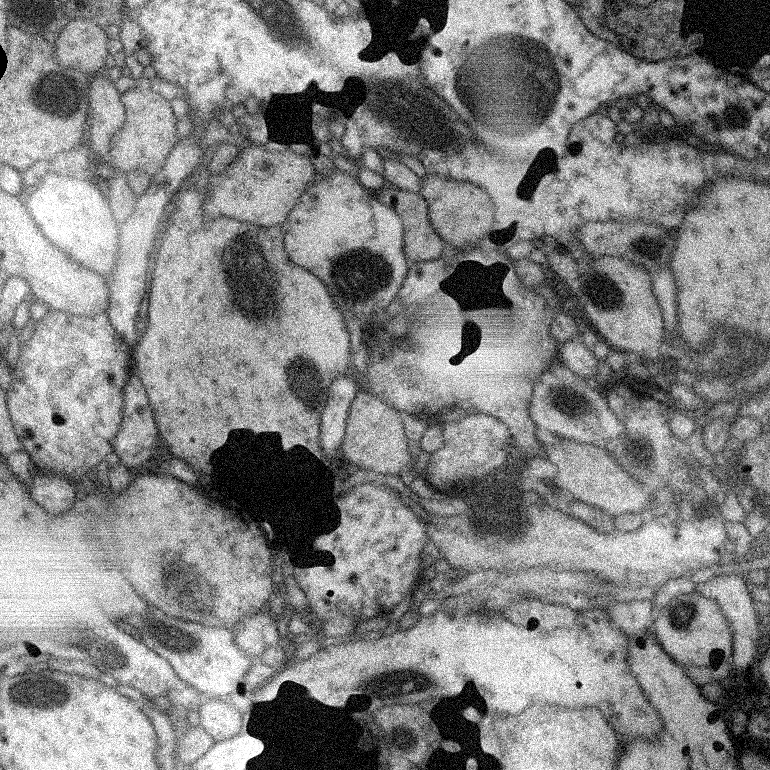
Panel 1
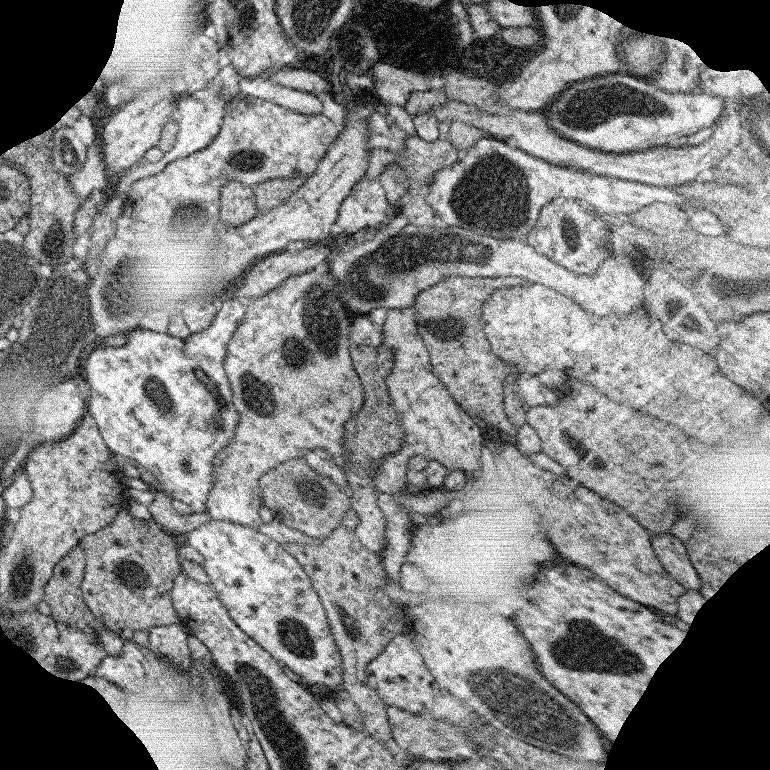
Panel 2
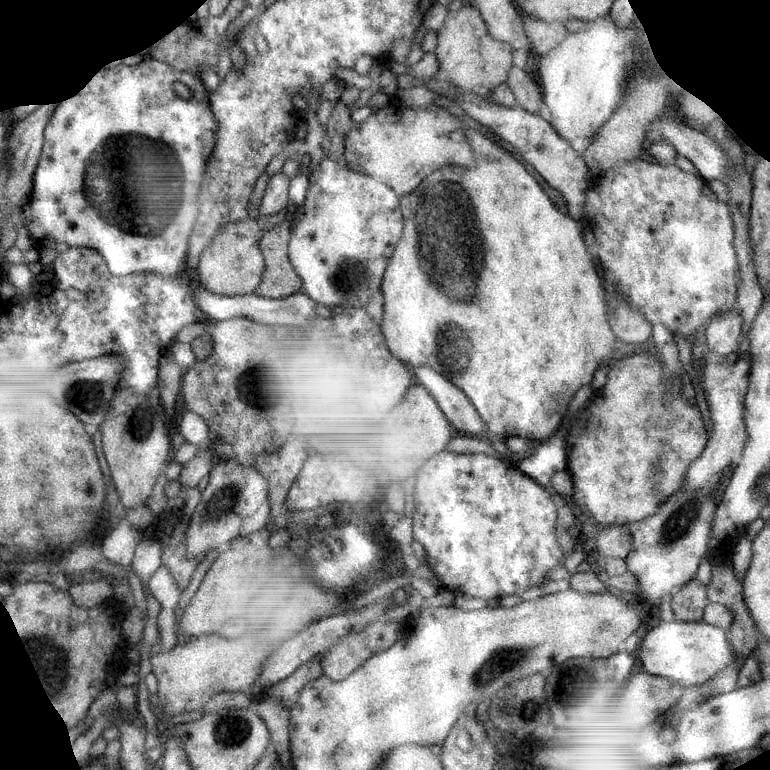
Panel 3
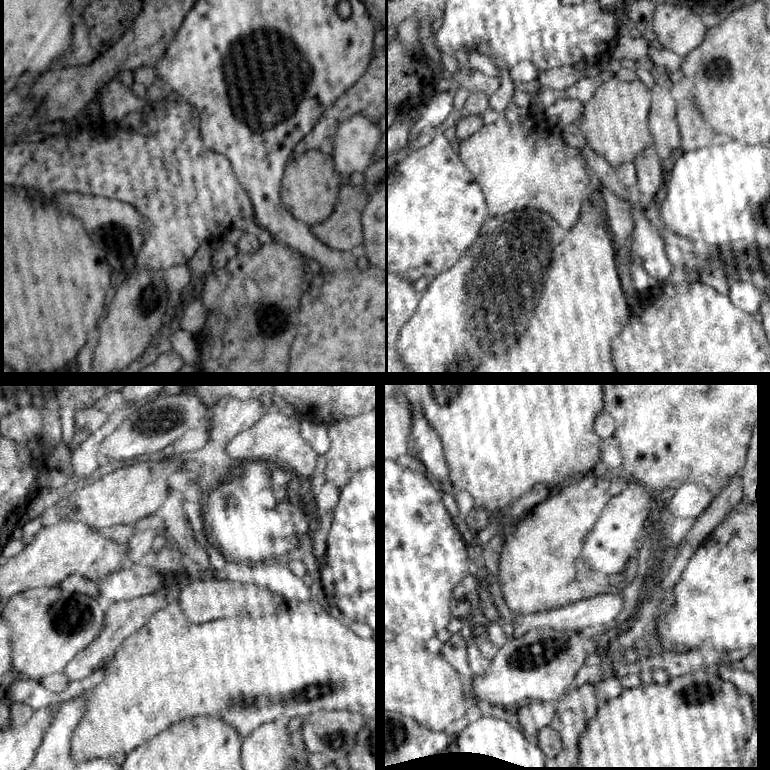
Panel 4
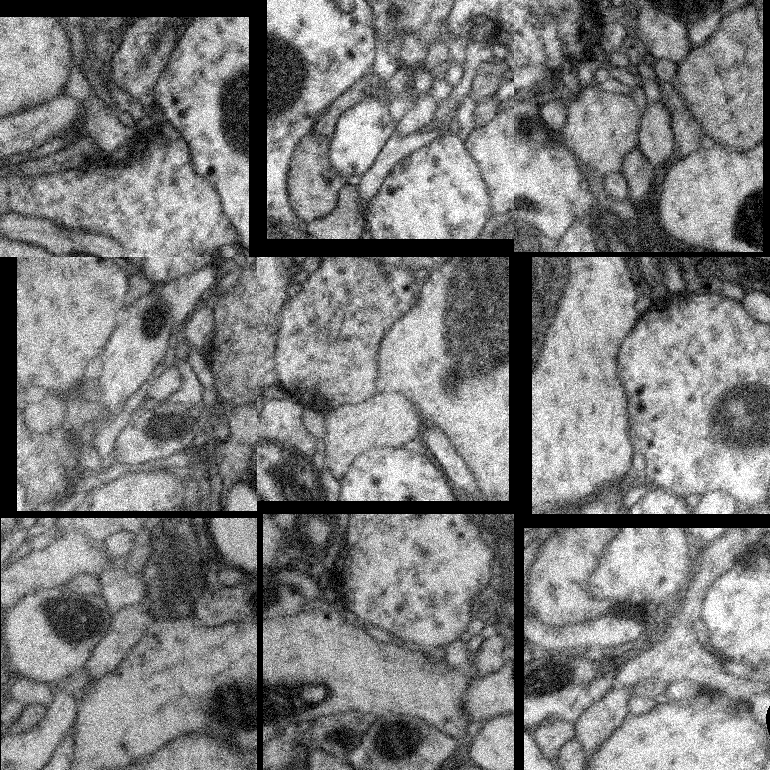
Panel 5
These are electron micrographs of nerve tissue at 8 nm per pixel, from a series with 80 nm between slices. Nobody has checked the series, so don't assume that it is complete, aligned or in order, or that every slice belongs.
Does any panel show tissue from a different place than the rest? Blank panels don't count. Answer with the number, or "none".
2

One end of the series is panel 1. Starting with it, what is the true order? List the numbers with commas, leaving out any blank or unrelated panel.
1, 3, 4, 5

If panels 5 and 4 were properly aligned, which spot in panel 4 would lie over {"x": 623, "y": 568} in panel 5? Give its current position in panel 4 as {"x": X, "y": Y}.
{"x": 600, "y": 549}

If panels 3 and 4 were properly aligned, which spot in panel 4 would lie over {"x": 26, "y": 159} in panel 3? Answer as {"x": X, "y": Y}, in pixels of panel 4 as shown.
{"x": 181, "y": 2}

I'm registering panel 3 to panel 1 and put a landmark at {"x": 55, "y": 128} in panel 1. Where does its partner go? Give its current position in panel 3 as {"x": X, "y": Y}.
{"x": 552, "y": 2}

